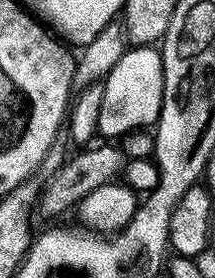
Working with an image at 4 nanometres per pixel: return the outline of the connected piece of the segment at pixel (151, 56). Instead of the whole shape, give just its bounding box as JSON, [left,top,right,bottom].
[97,45,164,141]

